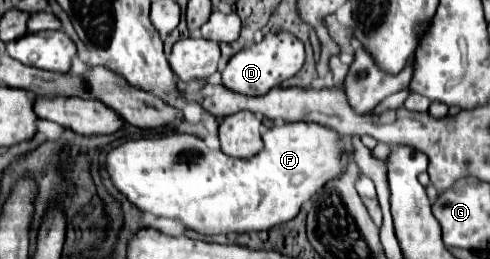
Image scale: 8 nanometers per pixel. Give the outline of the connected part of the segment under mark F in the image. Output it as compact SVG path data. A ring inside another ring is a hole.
M318 123L274 125L262 135L264 147L250 159L232 159L220 149L210 149L200 137L188 133L168 133L160 137L142 137L126 141L106 155L106 171L114 187L140 211L156 217L178 219L186 229L200 235L228 235L266 231L292 221L302 203L308 201L324 183L342 173L342 155L348 153L348 141L336 131Z

